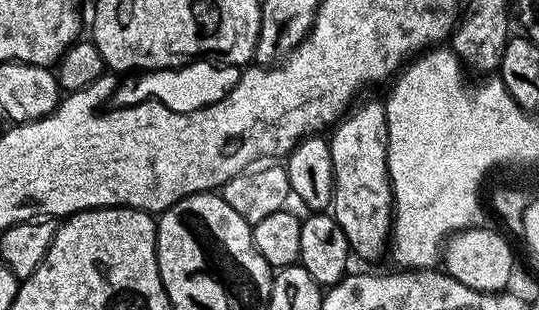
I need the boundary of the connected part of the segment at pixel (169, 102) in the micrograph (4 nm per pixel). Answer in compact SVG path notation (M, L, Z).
M207 58L195 59L194 62L188 62L173 69L129 72L116 83L109 102L114 109L119 109L155 101L164 104L170 111L188 114L223 100L237 86L241 74L240 67Z

